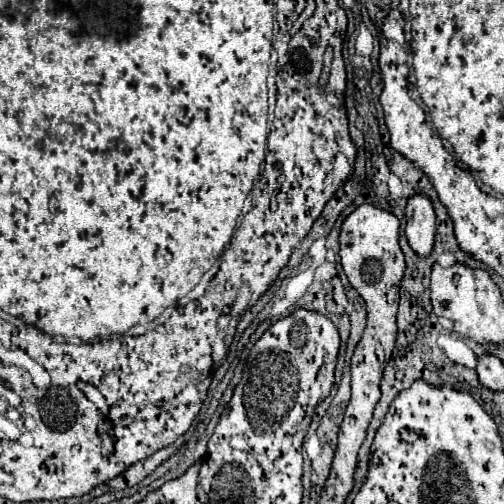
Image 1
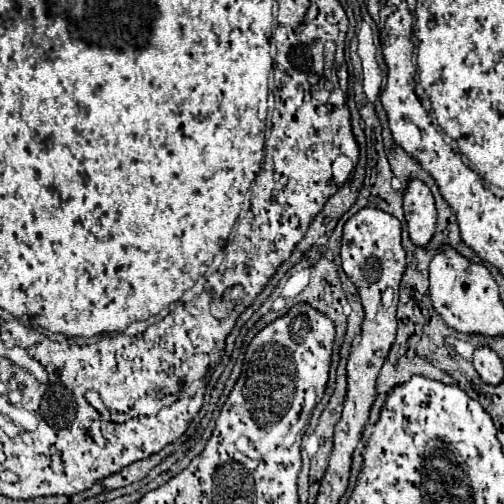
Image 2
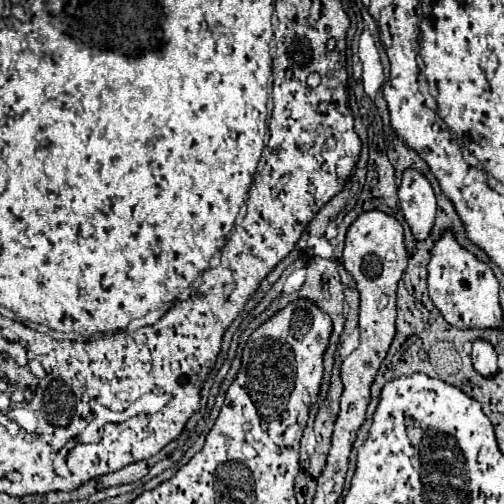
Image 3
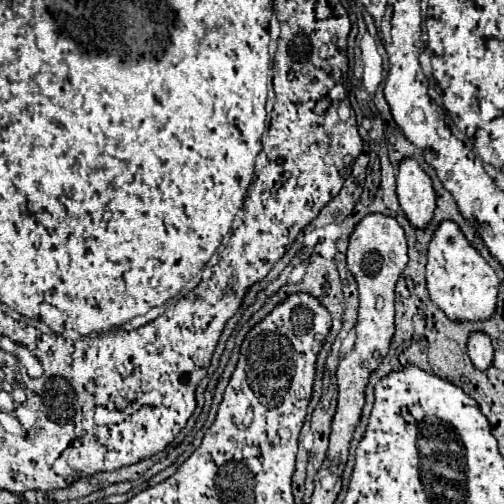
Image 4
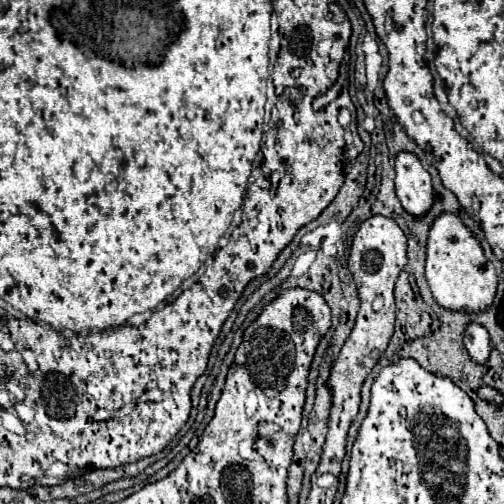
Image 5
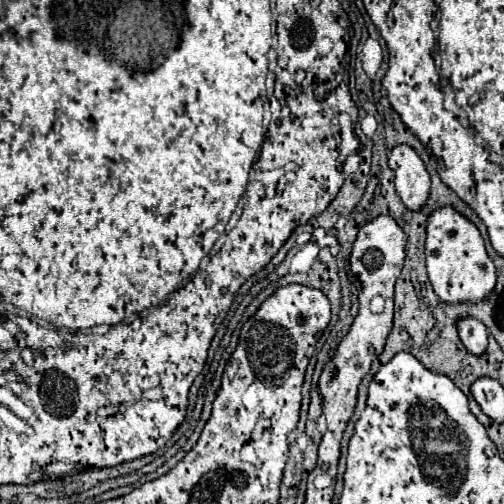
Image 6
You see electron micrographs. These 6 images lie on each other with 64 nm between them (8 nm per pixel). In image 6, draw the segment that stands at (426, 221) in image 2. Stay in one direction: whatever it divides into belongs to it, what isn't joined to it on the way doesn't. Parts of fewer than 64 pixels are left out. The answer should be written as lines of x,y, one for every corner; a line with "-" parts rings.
408,144
394,146
388,154
388,164
396,174
396,192
410,210
418,210
430,190
430,174
426,172
424,162

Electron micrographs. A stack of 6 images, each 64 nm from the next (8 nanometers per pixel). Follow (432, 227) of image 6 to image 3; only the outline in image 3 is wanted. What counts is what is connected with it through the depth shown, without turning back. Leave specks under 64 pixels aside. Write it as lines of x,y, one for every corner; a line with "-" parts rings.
442,232
428,262
428,292
444,320
456,328
500,328
502,308
498,304
498,280
492,268
462,248
452,232

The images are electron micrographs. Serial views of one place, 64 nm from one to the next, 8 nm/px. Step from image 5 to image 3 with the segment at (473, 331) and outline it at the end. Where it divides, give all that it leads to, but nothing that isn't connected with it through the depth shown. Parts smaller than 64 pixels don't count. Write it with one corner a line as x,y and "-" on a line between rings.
474,340
472,342
472,364
482,376
492,376
498,372
496,366
496,350
488,340

